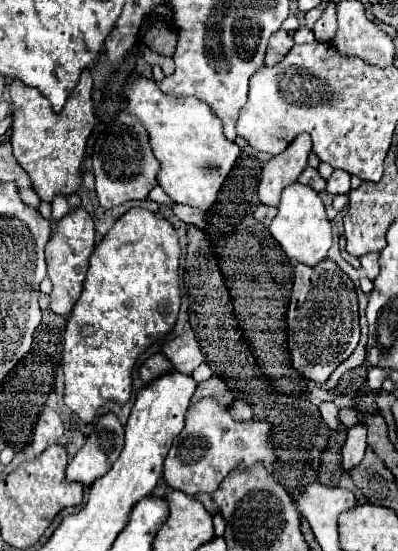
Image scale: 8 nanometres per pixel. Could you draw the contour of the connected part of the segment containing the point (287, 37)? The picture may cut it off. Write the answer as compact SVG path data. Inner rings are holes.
M283 30L275 32L275 34L271 36L271 40L269 40L269 50L265 52L265 64L273 66L273 64L281 62L283 56L285 56L291 48L293 48L293 38L291 38L291 34L287 34L287 32L283 32Z

